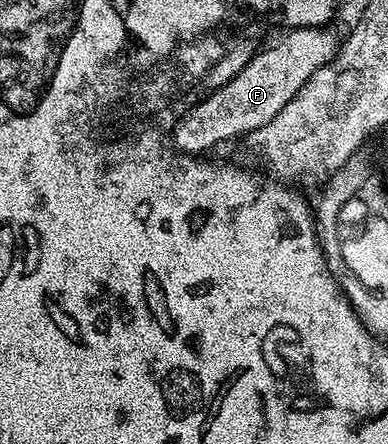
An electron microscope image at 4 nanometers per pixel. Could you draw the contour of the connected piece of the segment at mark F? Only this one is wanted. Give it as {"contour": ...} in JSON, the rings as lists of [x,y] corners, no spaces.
{"contour":[[[322,26],[320,28],[295,28],[284,33],[278,44],[273,44],[270,48],[265,48],[262,52],[254,51],[250,55],[249,61],[244,64],[239,71],[217,91],[209,93],[200,102],[193,105],[184,116],[177,122],[177,127],[173,130],[171,137],[174,145],[180,152],[190,154],[205,154],[208,148],[213,148],[216,144],[221,144],[224,140],[229,140],[232,136],[244,138],[249,132],[253,132],[259,126],[271,122],[287,102],[298,92],[302,86],[325,64],[328,64],[339,49],[339,36],[332,32],[332,27]]]}

